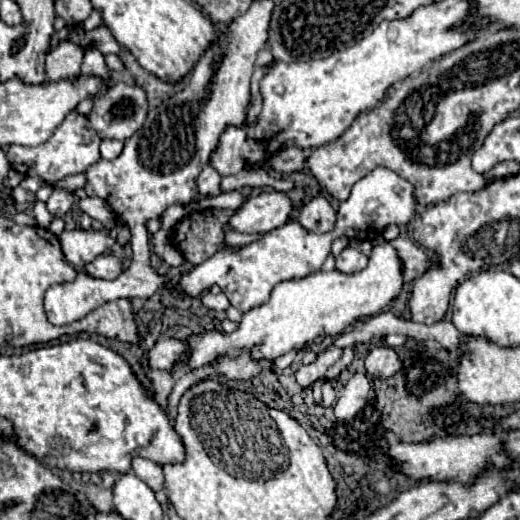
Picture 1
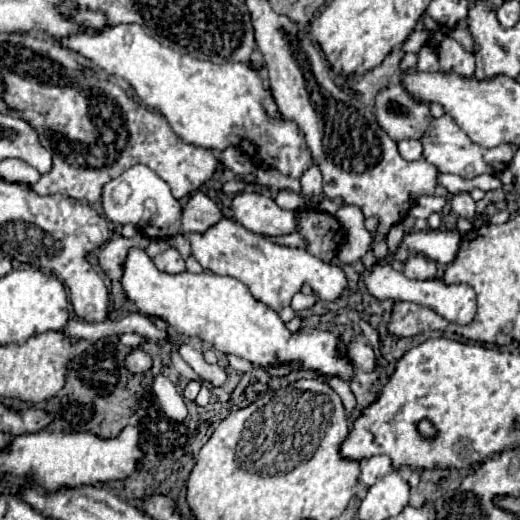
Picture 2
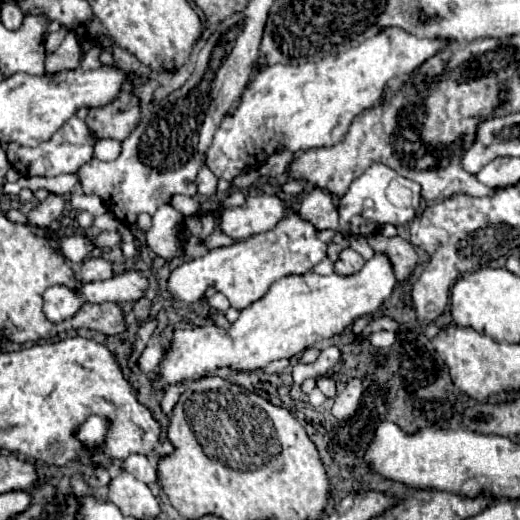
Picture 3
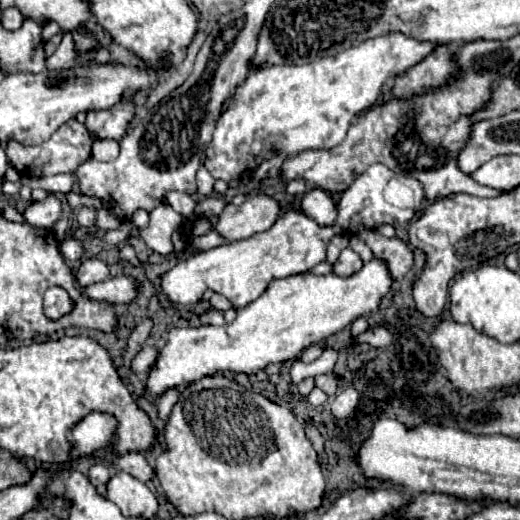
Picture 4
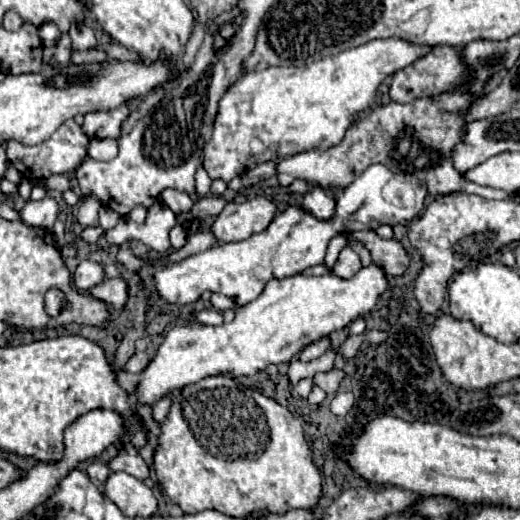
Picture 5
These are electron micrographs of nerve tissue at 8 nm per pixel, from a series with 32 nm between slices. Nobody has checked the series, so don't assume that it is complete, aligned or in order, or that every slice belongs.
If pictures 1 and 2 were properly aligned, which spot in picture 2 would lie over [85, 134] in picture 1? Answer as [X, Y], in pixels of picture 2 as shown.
[434, 134]

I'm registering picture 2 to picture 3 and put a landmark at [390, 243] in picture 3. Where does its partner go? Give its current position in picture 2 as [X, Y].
[129, 243]

